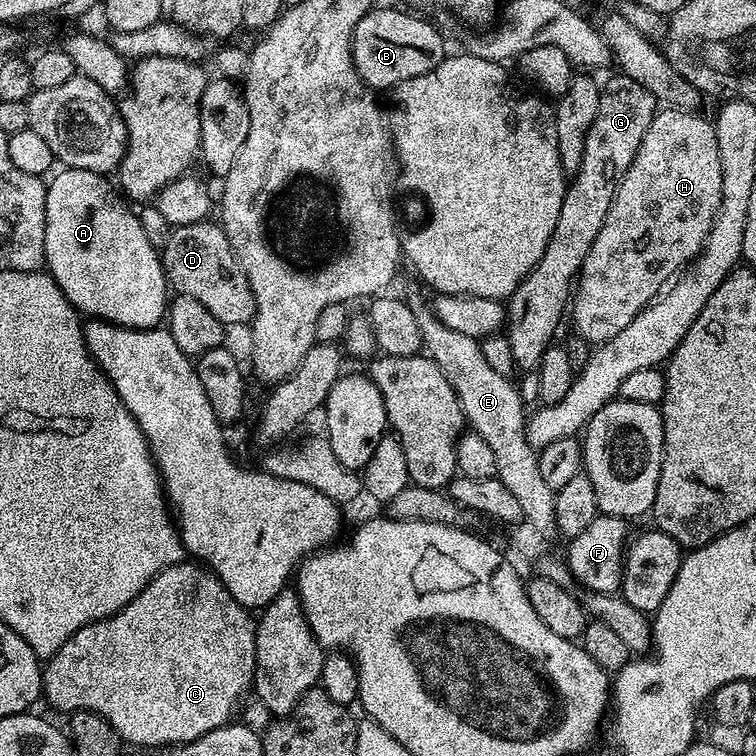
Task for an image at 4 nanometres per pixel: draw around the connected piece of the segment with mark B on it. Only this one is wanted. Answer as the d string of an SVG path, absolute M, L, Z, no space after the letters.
M376 6L365 14L362 22L358 22L354 30L352 35L354 66L364 79L364 83L373 90L381 90L380 88L391 90L410 78L418 78L418 74L434 70L434 66L444 61L446 49L439 30L430 21L423 20L420 17L423 15L408 12Z

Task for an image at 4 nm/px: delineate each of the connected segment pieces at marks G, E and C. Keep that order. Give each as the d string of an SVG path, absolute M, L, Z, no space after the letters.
M623 74L615 75L608 81L603 81L598 114L586 134L586 150L582 150L582 166L578 166L578 170L564 189L562 210L558 210L554 234L550 234L550 242L546 242L546 250L542 258L538 258L532 273L513 290L506 304L506 335L510 342L510 350L514 350L514 362L521 373L535 373L542 362L544 352L553 343L552 335L555 334L560 319L563 316L565 319L580 268L586 262L586 254L590 254L590 246L594 246L594 238L598 238L598 230L602 230L602 222L606 222L606 214L614 202L614 194L626 170L630 170L630 162L634 162L634 154L638 154L638 146L642 146L642 138L646 138L646 130L650 130L650 122L658 111L656 99L654 94L650 94L650 90L638 86L634 78Z
M420 292L406 296L406 302L414 314L416 329L420 335L423 351L435 360L442 374L456 392L458 402L464 411L464 419L494 450L496 476L514 493L516 501L522 506L522 514L527 523L534 525L545 537L551 537L557 531L555 522L556 493L542 478L538 471L538 452L528 441L526 431L526 411L520 392L511 383L509 377L497 374L488 365L482 354L480 341L466 338L458 330L450 330L442 318L434 314L431 303Z
M181 562L162 569L153 580L148 583L136 597L122 610L113 616L102 618L93 624L82 626L73 634L54 655L47 657L42 668L42 696L49 700L60 712L93 712L98 714L120 735L125 745L137 744L140 748L159 750L169 746L194 742L202 738L202 734L210 734L210 730L218 730L233 719L236 707L244 695L249 695L256 678L256 626L249 609L244 608L232 597L230 590L226 590L224 583L207 567L196 562Z

